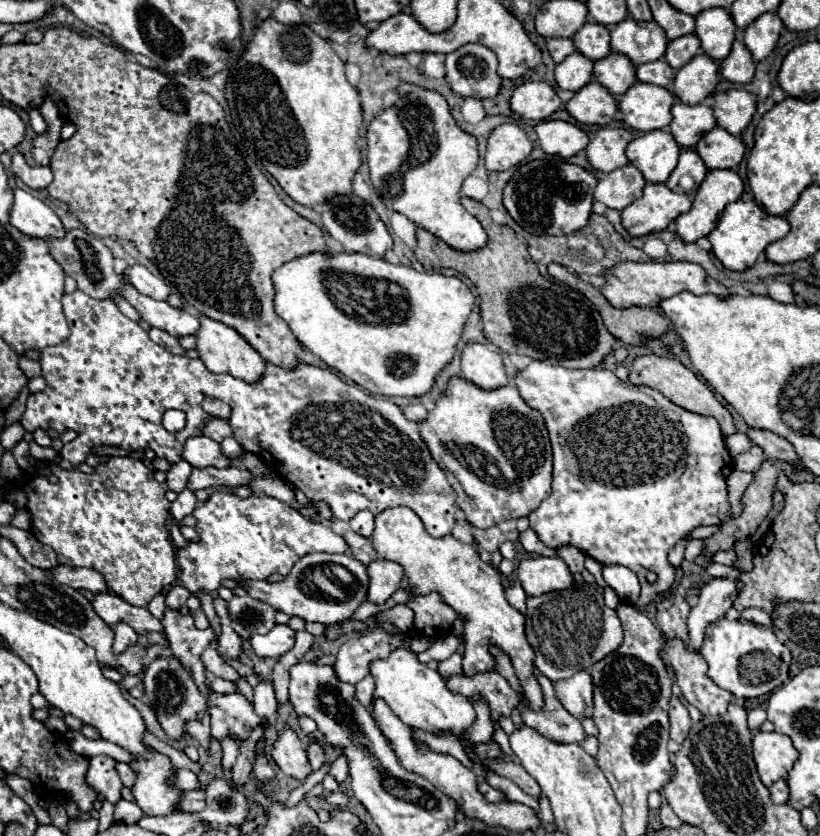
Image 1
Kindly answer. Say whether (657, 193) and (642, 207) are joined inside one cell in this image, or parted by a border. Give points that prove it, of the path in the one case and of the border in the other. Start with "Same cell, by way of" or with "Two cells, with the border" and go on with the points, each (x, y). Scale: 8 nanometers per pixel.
Same cell, by way of (650, 199)

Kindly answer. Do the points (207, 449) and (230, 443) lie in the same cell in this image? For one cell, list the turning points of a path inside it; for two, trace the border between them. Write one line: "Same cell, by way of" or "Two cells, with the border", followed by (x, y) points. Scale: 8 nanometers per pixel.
Two cells, with the border (219, 442), (221, 452), (224, 453), (226, 457), (229, 457), (229, 460), (231, 460), (233, 464)

